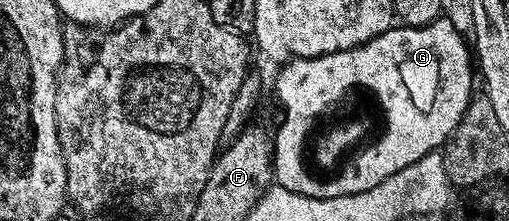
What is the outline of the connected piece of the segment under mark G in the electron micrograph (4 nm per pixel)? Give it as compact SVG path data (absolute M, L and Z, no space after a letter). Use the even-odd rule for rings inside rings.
M444 18L432 20L430 24L424 24L422 28L394 26L388 28L383 34L371 38L366 44L360 44L358 48L348 48L326 56L314 56L311 60L293 58L282 68L285 69L277 76L277 96L285 107L285 121L282 122L281 129L275 132L273 142L275 180L282 188L320 200L350 196L371 190L371 186L379 186L379 182L391 178L391 174L399 174L399 170L418 162L428 152L438 151L455 130L455 126L459 126L463 114L469 109L469 101L474 95L475 64L471 59L470 45L462 32L455 30L455 26L451 26L451 22Z

